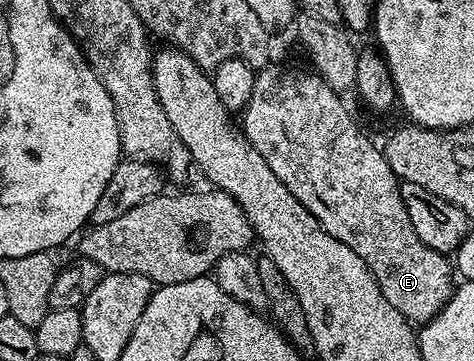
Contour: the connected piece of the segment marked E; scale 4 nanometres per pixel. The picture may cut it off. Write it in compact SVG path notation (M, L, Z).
M268 64L256 73L253 96L249 96L249 104L241 111L243 135L257 152L261 152L261 156L265 156L265 164L277 172L285 188L297 196L299 203L322 224L323 230L341 240L341 244L349 244L349 248L365 260L385 300L389 300L389 304L393 304L393 308L397 308L408 322L428 322L451 298L452 263L448 255L421 244L417 232L413 232L413 224L409 224L409 212L405 212L401 200L400 179L396 178L393 168L389 168L382 149L363 135L362 128L355 123L354 116L340 98L340 93L329 88L314 71L286 70L283 66Z

